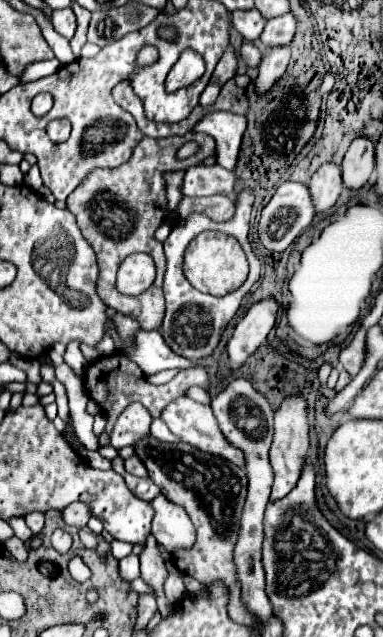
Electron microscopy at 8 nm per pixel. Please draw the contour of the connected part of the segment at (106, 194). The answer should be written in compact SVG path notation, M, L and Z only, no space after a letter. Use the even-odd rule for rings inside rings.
M183 134L169 138L149 138L145 136L133 150L131 158L119 168L95 168L87 178L69 194L67 208L77 218L77 226L83 238L91 244L97 256L99 278L97 278L97 296L115 312L131 316L139 322L143 330L159 330L165 314L165 300L161 294L163 276L165 276L165 254L163 244L153 238L155 230L163 224L167 214L167 198L165 198L165 182L163 172L167 170L185 170L189 166L199 166L205 154L213 154L215 144L207 134ZM185 142L197 142L199 150L185 158L177 158L177 150ZM133 252L147 252L153 256L157 264L157 280L153 286L139 296L125 296L115 286L115 276L119 264Z

